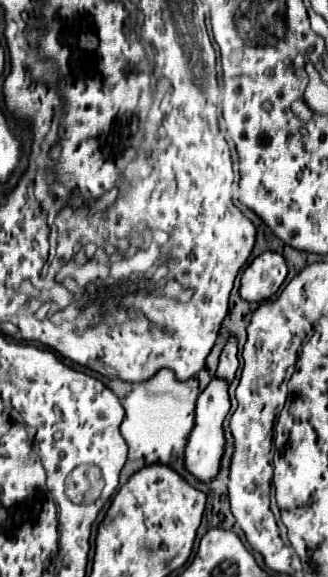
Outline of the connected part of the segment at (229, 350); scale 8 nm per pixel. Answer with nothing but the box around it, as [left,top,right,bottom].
[216,337,238,381]

